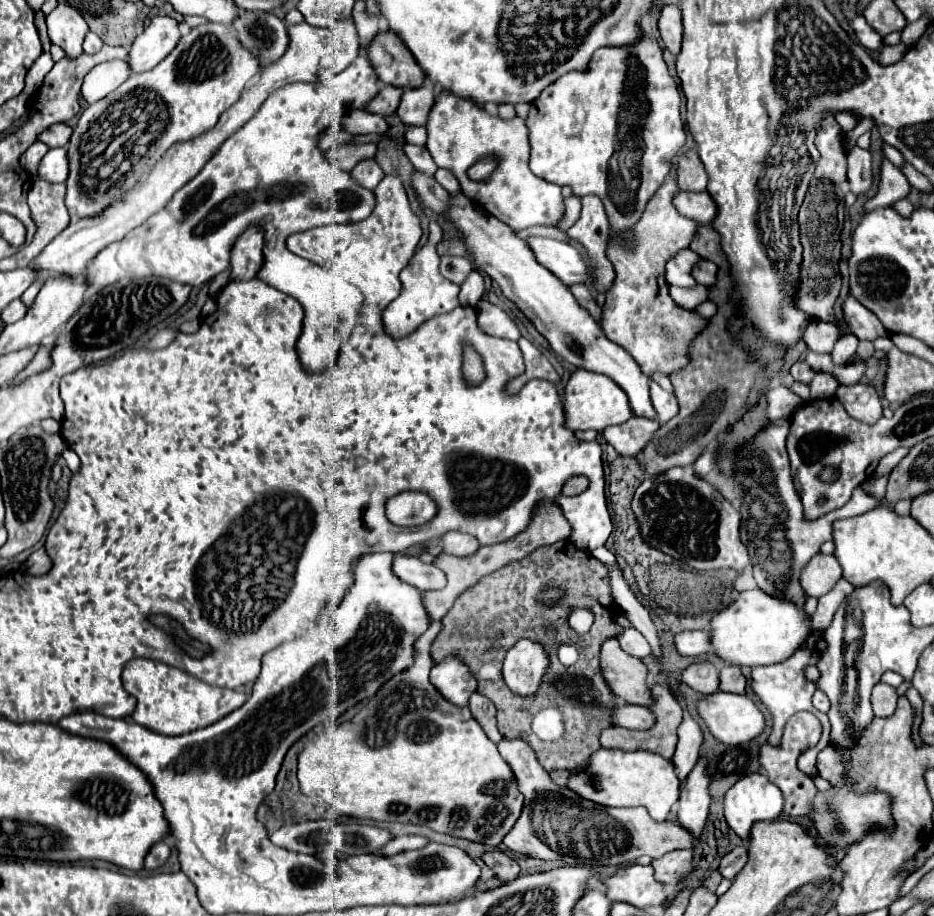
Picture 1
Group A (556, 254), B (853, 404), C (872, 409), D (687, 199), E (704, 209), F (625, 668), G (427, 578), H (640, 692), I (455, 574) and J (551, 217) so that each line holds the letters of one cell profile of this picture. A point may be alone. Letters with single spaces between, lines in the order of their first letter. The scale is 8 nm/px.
A
B C
D E
F H
G
I
J

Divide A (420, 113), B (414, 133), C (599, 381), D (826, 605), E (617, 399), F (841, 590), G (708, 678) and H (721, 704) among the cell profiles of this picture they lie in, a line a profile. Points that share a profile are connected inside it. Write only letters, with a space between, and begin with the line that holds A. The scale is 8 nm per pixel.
A
B
C E
D F
G
H

